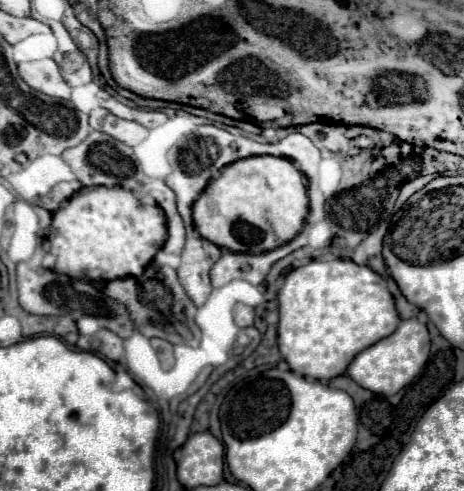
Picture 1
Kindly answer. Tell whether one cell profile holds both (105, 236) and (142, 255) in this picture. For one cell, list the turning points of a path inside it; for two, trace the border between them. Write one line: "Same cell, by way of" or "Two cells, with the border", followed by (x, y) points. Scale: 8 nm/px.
Same cell, by way of (127, 237)

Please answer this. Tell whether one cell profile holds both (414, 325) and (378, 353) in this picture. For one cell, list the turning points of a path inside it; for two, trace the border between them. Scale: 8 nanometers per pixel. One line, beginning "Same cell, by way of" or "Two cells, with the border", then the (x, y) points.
Same cell, by way of (395, 339)

